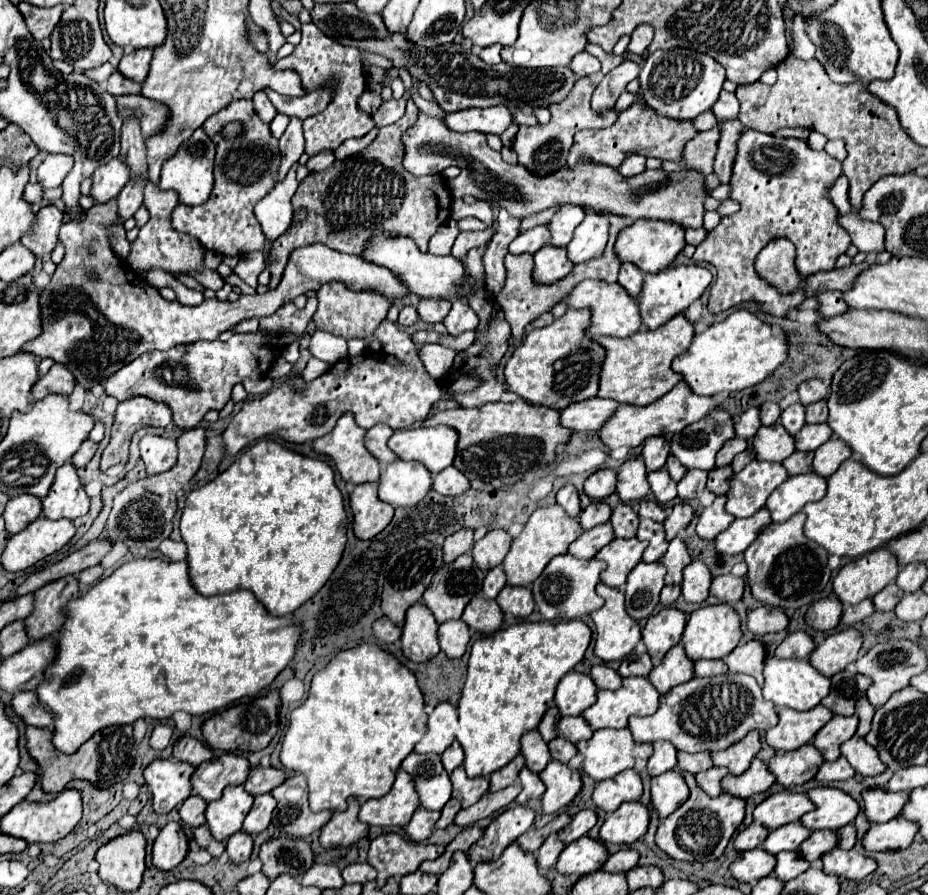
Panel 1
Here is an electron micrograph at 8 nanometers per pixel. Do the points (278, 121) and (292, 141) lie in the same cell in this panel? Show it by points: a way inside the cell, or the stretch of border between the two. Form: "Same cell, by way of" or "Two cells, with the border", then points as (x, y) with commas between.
Two cells, with the border (278, 139), (281, 138), (283, 132), (285, 132), (285, 130), (287, 129), (287, 126), (290, 122), (290, 117)

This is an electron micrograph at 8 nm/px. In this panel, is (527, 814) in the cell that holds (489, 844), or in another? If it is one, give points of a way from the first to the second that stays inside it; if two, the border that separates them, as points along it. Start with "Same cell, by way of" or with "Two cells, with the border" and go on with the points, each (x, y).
Same cell, by way of (521, 829)

